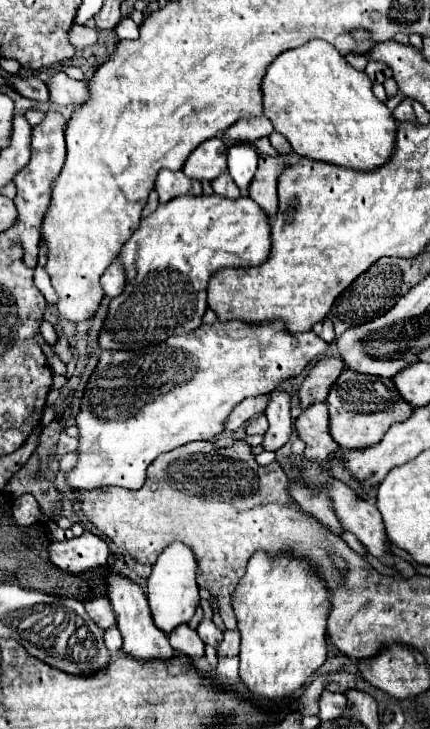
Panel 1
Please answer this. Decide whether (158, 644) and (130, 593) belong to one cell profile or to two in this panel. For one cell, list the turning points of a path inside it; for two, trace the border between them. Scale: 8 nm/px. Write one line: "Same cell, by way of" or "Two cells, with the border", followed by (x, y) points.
Same cell, by way of (131, 626)

